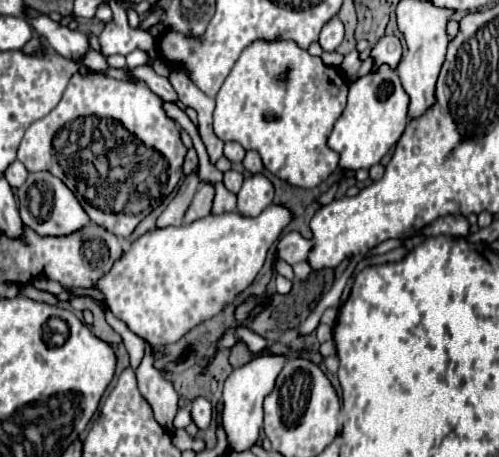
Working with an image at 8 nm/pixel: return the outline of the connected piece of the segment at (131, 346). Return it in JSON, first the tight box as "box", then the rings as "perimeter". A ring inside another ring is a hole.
{"box":[105,304,145,370],"perimeter":[[[105,304],[105,319],[107,323],[121,335],[123,344],[130,357],[130,367],[136,370],[144,356],[145,341],[132,333],[126,324],[117,319]]]}

